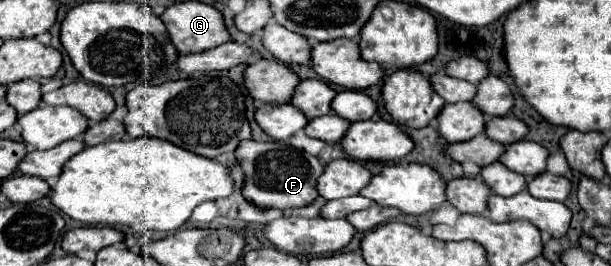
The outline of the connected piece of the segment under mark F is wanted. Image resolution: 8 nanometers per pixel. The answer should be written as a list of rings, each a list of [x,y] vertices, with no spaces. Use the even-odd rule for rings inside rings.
[[[240,141],[236,147],[236,161],[244,171],[242,195],[250,199],[258,207],[274,207],[274,209],[290,209],[304,207],[312,203],[316,195],[316,179],[324,173],[324,165],[318,157],[312,157],[304,151],[288,147],[280,141]]]

